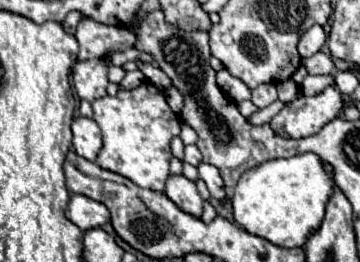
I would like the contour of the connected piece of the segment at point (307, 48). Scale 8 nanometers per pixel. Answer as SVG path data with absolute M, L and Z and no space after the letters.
M313 26L313 28L309 28L309 30L301 36L301 40L299 40L299 44L297 44L299 56L301 56L301 58L309 58L309 56L313 56L315 52L319 52L323 44L325 44L325 30L323 30L321 26Z

